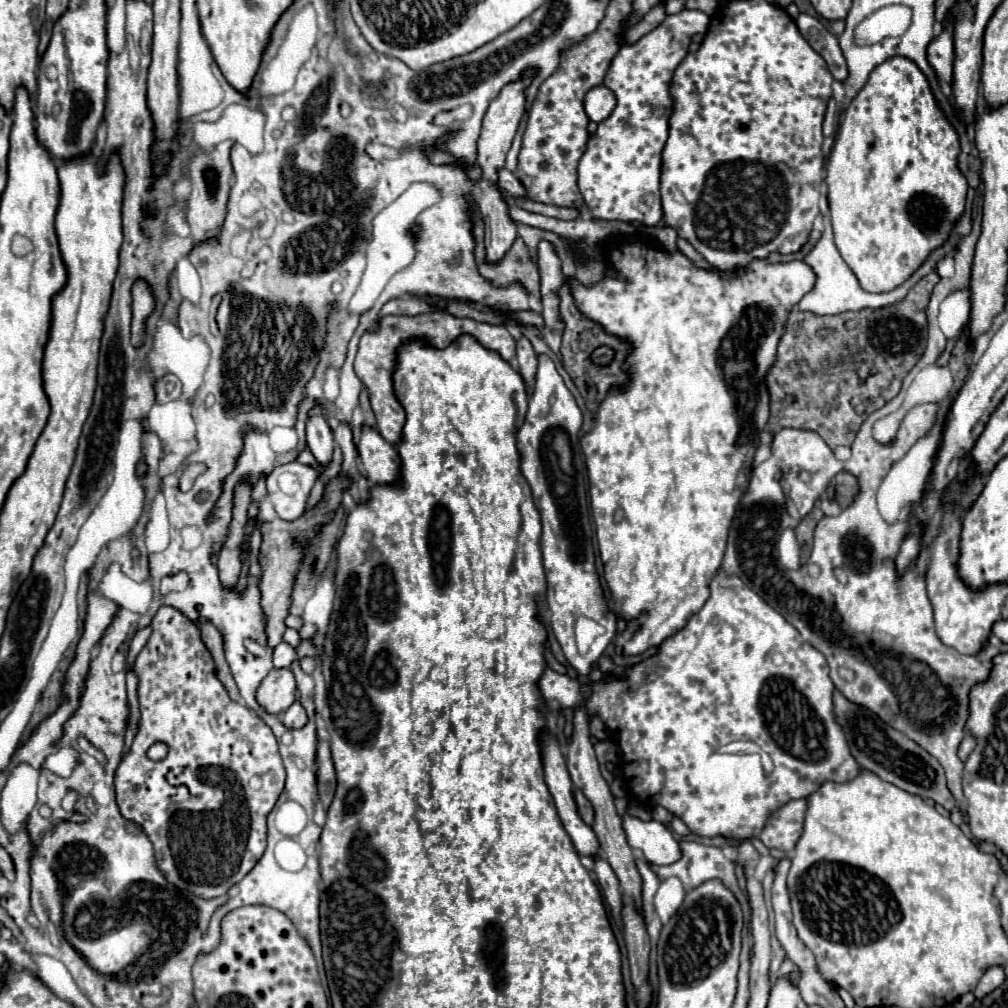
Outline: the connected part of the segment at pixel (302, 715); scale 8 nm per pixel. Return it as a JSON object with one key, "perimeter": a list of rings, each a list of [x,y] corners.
{"perimeter":[[[295,701],[295,703],[281,715],[281,721],[283,721],[285,727],[295,727],[295,729],[299,729],[299,727],[303,727],[303,725],[307,723],[307,713],[305,713],[303,705],[301,705],[299,701]]]}

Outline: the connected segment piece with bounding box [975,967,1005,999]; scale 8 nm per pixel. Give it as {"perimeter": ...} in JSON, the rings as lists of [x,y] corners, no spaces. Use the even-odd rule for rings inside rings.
{"perimeter":[[[991,967],[991,969],[981,977],[981,981],[979,981],[977,989],[975,989],[975,997],[977,997],[977,999],[983,999],[983,997],[989,995],[991,991],[995,991],[995,989],[1003,983],[1003,979],[1005,979],[1003,969],[1001,969],[1001,967]]]}

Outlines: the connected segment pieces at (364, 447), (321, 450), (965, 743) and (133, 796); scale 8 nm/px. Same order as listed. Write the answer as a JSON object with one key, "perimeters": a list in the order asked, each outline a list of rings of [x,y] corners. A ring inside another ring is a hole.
{"perimeters":[[[[361,429],[357,451],[371,485],[391,485],[391,481],[399,481],[397,447],[387,443],[375,429]]],[[[315,407],[311,411],[311,419],[307,423],[307,445],[309,451],[313,453],[313,457],[317,459],[317,463],[321,465],[329,465],[331,463],[331,455],[333,455],[333,433],[327,425],[327,421],[321,417],[319,407]]],[[[967,734],[962,740],[958,749],[958,757],[961,759],[961,761],[965,762],[968,759],[969,754],[973,751],[975,746],[975,738],[972,735]]],[[[161,607],[157,611],[157,615],[153,617],[151,623],[151,637],[147,641],[147,645],[141,649],[141,653],[137,655],[135,663],[133,663],[133,671],[139,679],[137,685],[137,697],[139,697],[139,709],[141,709],[141,723],[139,723],[139,731],[129,747],[129,751],[125,753],[125,757],[121,759],[117,771],[115,771],[115,791],[117,791],[117,805],[121,809],[121,815],[129,821],[135,821],[137,825],[143,827],[143,831],[147,833],[147,837],[151,839],[153,847],[155,847],[155,857],[157,857],[157,865],[163,871],[163,875],[167,877],[169,883],[173,883],[177,889],[181,891],[189,891],[195,893],[197,897],[221,897],[229,891],[231,885],[239,883],[251,869],[253,865],[261,859],[263,851],[265,851],[265,843],[267,843],[267,815],[269,811],[275,807],[283,785],[285,785],[285,769],[283,769],[283,761],[279,757],[279,747],[277,747],[277,739],[271,733],[271,729],[265,725],[265,721],[255,715],[249,707],[239,705],[235,701],[229,699],[227,689],[223,687],[223,683],[217,679],[215,675],[215,661],[207,649],[207,645],[201,641],[201,629],[199,625],[195,625],[187,615],[183,615],[181,611],[177,611],[175,607]],[[155,741],[163,741],[169,745],[169,753],[163,761],[151,761],[147,757],[147,749],[155,743]]]]}

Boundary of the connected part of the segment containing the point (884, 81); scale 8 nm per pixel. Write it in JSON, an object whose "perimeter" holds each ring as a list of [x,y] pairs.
{"perimeter":[[[893,57],[893,59],[887,59],[885,63],[877,65],[871,71],[871,75],[869,75],[867,83],[863,85],[863,89],[851,99],[849,107],[845,109],[845,113],[841,117],[841,123],[839,123],[839,129],[837,129],[837,135],[835,135],[835,143],[831,147],[831,153],[825,159],[825,171],[827,171],[825,183],[829,187],[829,193],[827,195],[829,195],[829,209],[831,209],[831,225],[833,225],[835,245],[839,249],[843,261],[855,273],[859,285],[865,291],[885,293],[885,291],[895,289],[897,285],[901,285],[905,279],[911,277],[911,273],[927,259],[927,255],[933,249],[937,249],[939,245],[943,245],[947,241],[947,237],[949,237],[955,221],[963,213],[965,195],[967,195],[967,181],[961,175],[961,171],[957,169],[957,155],[959,155],[959,139],[957,139],[957,133],[951,127],[951,123],[943,117],[941,109],[937,107],[935,97],[933,97],[933,93],[929,89],[929,83],[923,77],[923,73],[917,69],[917,65],[913,61],[909,61],[909,59],[903,59],[903,57]]]}

